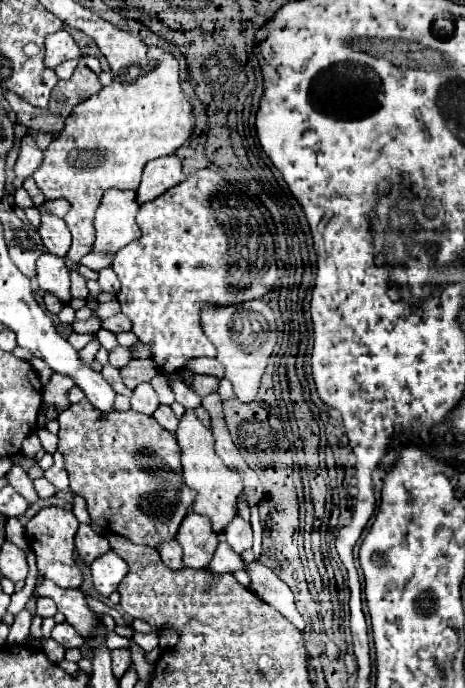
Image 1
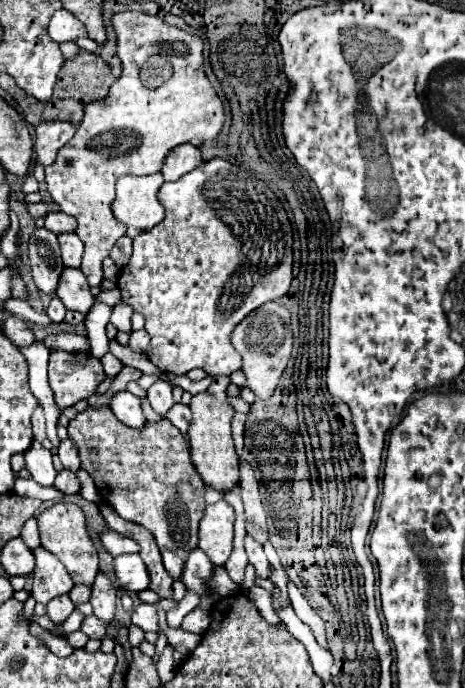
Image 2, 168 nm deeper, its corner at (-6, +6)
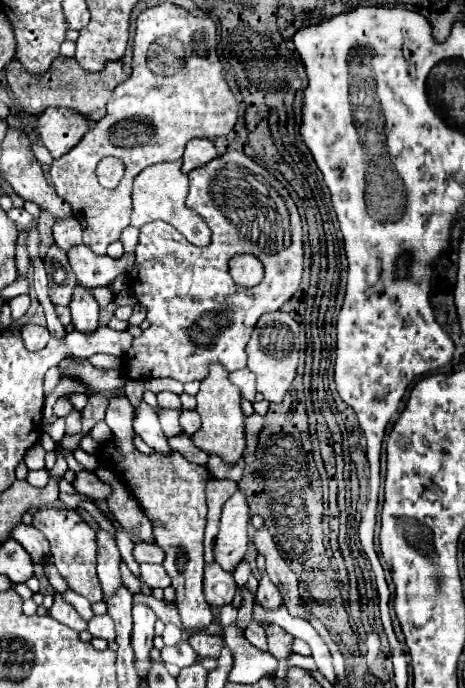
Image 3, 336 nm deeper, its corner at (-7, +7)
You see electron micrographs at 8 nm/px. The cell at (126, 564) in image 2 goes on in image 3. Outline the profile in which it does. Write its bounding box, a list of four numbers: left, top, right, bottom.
[140,563,170,587]

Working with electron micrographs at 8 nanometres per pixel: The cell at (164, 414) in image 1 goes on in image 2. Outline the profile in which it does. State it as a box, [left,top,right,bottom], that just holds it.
[165,404,191,434]

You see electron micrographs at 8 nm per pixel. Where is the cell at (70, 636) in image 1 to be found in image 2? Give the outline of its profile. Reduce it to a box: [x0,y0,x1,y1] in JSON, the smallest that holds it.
[81,616,109,640]

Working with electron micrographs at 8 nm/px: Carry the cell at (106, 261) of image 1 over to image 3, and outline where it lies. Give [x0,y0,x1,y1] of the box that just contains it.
[120,227,138,253]

